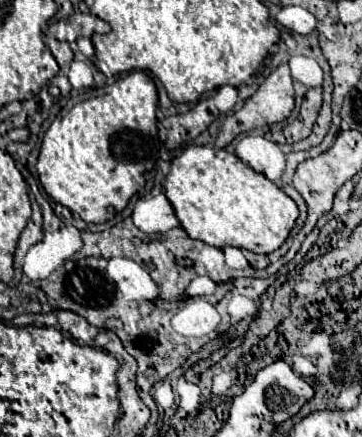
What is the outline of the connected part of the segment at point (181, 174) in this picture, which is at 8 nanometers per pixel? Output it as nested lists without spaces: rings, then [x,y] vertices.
[[[187,147],[171,161],[165,197],[191,239],[219,249],[231,245],[253,253],[271,253],[289,237],[299,215],[297,205],[273,181],[255,173],[225,149]]]

